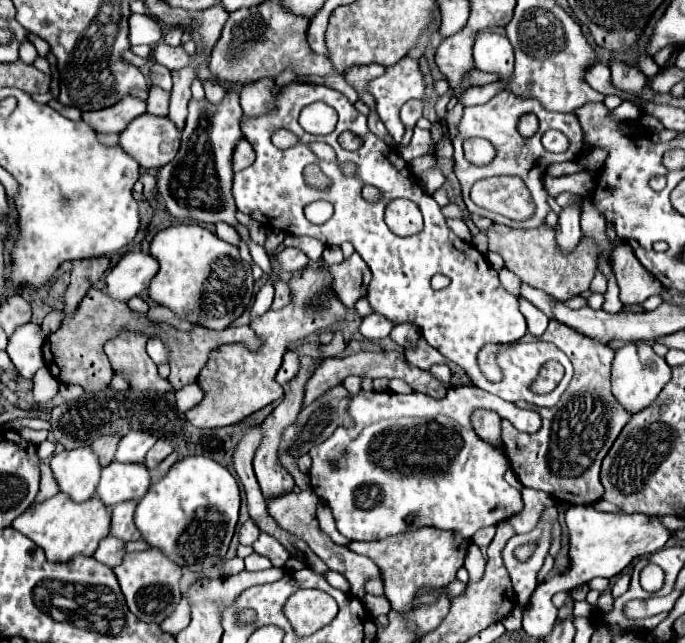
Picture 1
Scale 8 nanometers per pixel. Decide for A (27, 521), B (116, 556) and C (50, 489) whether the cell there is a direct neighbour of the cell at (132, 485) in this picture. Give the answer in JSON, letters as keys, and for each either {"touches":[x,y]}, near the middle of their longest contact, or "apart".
{"A":{"touches":[102,502]},"B":"apart","C":"apart"}

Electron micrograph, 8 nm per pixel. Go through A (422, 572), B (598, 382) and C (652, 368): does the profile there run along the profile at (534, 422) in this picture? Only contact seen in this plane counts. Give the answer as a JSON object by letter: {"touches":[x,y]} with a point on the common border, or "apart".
{"A":{"touches":[413,531]},"B":{"touches":[523,431]},"C":"apart"}

